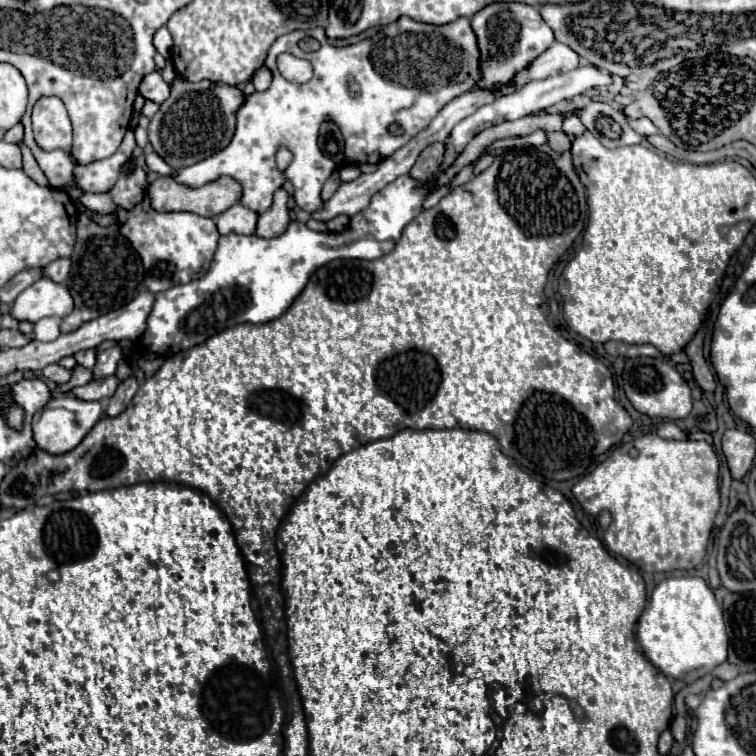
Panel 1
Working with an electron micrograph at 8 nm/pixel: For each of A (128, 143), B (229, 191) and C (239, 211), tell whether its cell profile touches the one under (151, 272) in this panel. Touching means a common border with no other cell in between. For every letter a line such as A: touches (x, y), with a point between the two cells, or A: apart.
A: touches (102, 191)
B: touches (174, 211)
C: touches (217, 227)

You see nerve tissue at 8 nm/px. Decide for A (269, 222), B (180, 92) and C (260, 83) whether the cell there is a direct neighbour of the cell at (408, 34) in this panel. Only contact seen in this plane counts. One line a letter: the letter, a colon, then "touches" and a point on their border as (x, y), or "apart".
A: touches (272, 201)
B: touches (221, 149)
C: touches (271, 79)

